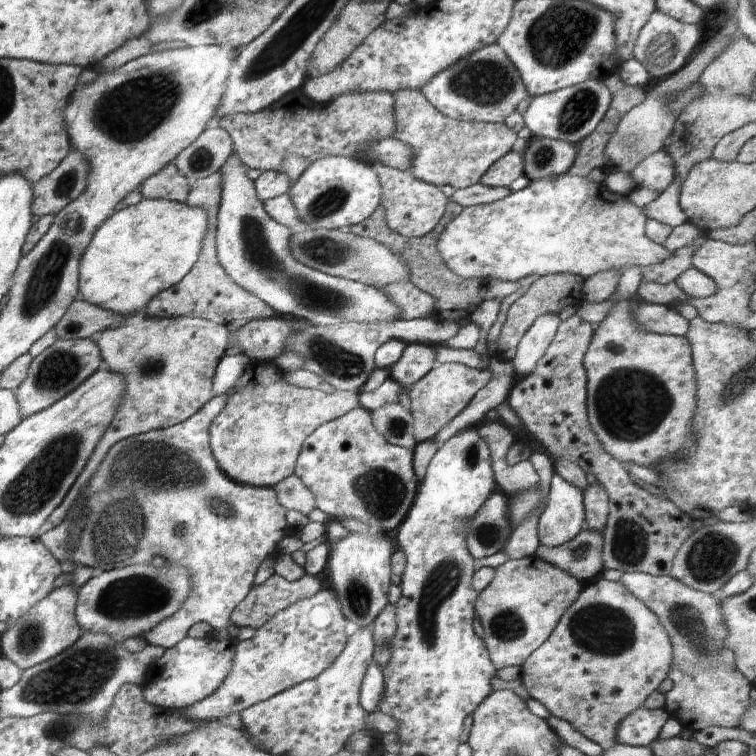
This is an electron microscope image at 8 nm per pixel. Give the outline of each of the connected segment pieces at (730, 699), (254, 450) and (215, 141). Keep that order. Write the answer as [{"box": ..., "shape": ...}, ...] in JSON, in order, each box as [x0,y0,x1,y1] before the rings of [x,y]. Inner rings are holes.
[{"box":[619,573,751,734],"shape":[[[624,573],[619,581],[656,614],[659,623],[668,633],[673,655],[667,678],[672,680],[672,690],[665,694],[663,706],[669,718],[676,718],[684,729],[694,734],[710,727],[734,729],[742,722],[742,716],[751,707],[751,682],[737,669],[735,652],[725,645],[729,633],[723,617],[722,601],[710,593],[697,591],[670,575],[652,576],[648,573]]]},{"box":[209,359,359,488],"shape":[[[250,359],[244,374],[228,389],[225,407],[214,417],[209,426],[210,448],[222,472],[242,484],[274,488],[281,480],[294,475],[301,446],[319,426],[344,416],[359,406],[357,393],[334,391],[326,394],[321,390],[305,389],[290,384],[284,372],[274,361]]]},{"box":[174,119,233,186],"shape":[[[215,119],[210,120],[203,133],[190,146],[178,153],[174,164],[191,186],[194,181],[220,171],[233,154],[230,135]]]}]

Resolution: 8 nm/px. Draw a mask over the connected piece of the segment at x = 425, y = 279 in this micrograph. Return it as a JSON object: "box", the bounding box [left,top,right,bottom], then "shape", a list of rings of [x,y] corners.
{"box":[351,200,484,321],"shape":[[[452,200],[446,203],[445,211],[442,213],[437,225],[423,237],[408,238],[389,229],[385,219],[384,207],[378,205],[376,210],[365,220],[351,228],[351,231],[358,236],[373,238],[376,242],[389,246],[396,254],[402,255],[411,268],[410,282],[421,291],[428,293],[435,300],[435,316],[442,320],[456,321],[470,318],[475,309],[482,303],[481,290],[484,284],[482,279],[463,279],[460,275],[454,274],[446,268],[443,258],[437,251],[437,238],[443,232],[445,226],[463,208]]]}

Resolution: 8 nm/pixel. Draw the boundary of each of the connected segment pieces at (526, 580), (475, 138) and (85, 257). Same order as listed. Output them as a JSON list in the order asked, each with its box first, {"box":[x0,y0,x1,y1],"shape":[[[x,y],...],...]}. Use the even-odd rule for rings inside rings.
[{"box":[475,557,584,669],"shape":[[[540,557],[508,559],[495,568],[494,578],[478,595],[475,614],[484,628],[485,647],[495,669],[521,667],[544,644],[564,611],[578,598],[584,583]]]},{"box":[393,90,517,189],"shape":[[[403,90],[395,92],[395,133],[393,137],[414,149],[413,166],[409,172],[424,182],[434,186],[453,186],[463,189],[476,184],[482,175],[503,154],[510,152],[517,135],[506,123],[479,123],[476,121],[464,121],[462,119],[451,119],[442,114],[435,106],[432,106],[422,91]]]},{"box":[78,199,207,317],"shape":[[[142,199],[136,205],[130,205],[122,210],[116,211],[106,222],[99,226],[83,252],[79,262],[79,296],[78,298],[91,302],[101,309],[111,310],[112,313],[118,313],[125,317],[133,316],[134,314],[145,314],[146,305],[163,290],[169,289],[176,283],[179,283],[182,278],[190,272],[194,266],[196,259],[199,257],[201,251],[201,244],[207,233],[207,212],[202,207],[193,207],[188,203],[181,203],[178,201],[171,201],[166,199]]]}]

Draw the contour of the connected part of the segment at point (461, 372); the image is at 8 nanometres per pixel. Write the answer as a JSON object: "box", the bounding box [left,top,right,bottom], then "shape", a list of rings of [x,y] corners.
{"box":[408,363,491,442],"shape":[[[444,363],[430,370],[408,390],[417,442],[434,439],[436,433],[466,408],[474,395],[491,379],[488,368],[478,370],[458,363]]]}

